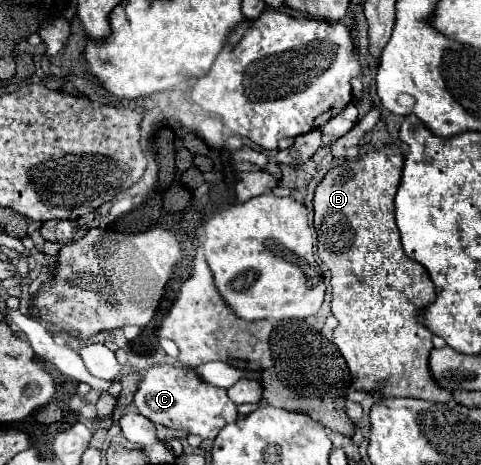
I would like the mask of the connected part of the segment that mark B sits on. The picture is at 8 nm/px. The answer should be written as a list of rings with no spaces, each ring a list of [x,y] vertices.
[[[385,144],[381,150],[363,154],[355,160],[345,160],[341,166],[327,172],[315,190],[313,206],[315,230],[319,236],[319,258],[331,270],[331,312],[339,320],[339,326],[333,330],[333,338],[349,366],[351,382],[357,390],[375,392],[375,398],[411,396],[451,402],[451,392],[441,390],[429,376],[427,360],[433,348],[433,334],[415,320],[417,310],[421,312],[421,308],[435,300],[435,286],[427,270],[405,254],[399,228],[395,226],[393,198],[401,180],[403,160],[403,152],[397,144]]]

